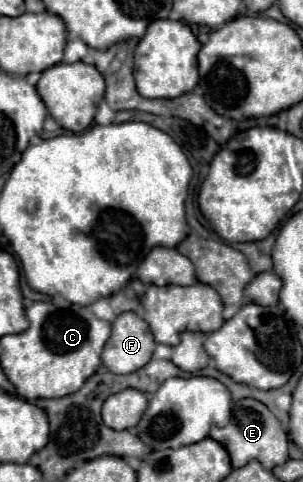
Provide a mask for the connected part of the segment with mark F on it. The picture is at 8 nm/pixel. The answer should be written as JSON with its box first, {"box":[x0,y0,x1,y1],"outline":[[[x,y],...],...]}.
{"box":[102,312,156,374],"outline":[[[122,312],[112,322],[112,334],[102,350],[102,364],[112,374],[130,374],[146,366],[156,342],[148,324],[134,312]]]}

